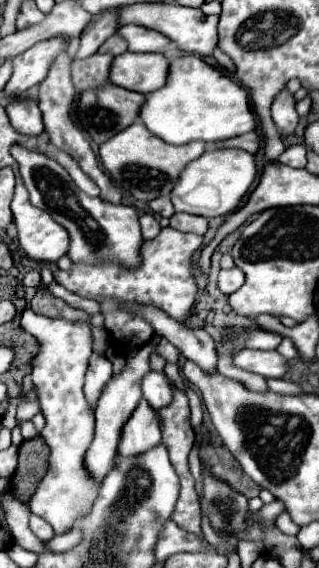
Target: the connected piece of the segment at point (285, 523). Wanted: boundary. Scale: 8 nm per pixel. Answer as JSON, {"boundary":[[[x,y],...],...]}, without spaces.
{"boundary":[[[282,512],[282,514],[278,514],[278,518],[276,518],[276,528],[279,528],[282,532],[290,534],[290,532],[287,531],[287,529],[292,528],[292,536],[300,530],[298,528],[298,524],[294,524],[294,520],[290,520],[290,514],[288,512]]]}

